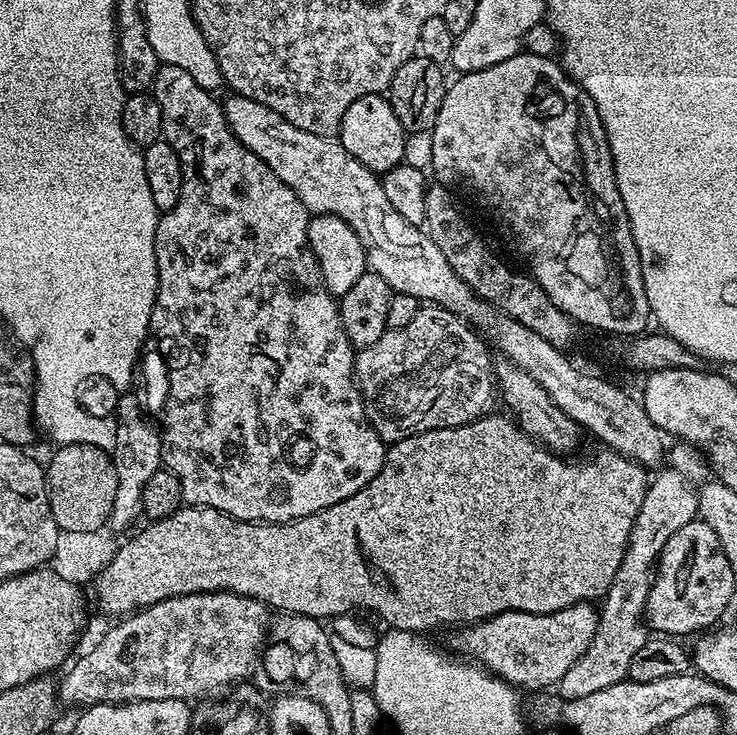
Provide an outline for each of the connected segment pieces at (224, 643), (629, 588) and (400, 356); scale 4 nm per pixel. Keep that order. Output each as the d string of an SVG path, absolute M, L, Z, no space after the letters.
M199 592L166 598L162 602L141 608L123 618L117 619L116 624L68 673L58 682L58 692L68 704L73 704L76 710L83 710L91 704L129 704L135 700L186 700L189 702L219 701L227 697L239 684L245 683L253 675L258 664L258 657L266 644L266 633L270 628L270 609L268 605L252 596L243 596L233 592Z
M678 442L674 446L669 449L666 465L655 473L649 483L646 498L631 527L622 565L614 574L610 590L602 598L594 638L590 646L586 646L586 654L582 654L582 658L578 658L578 662L574 662L574 666L562 674L558 692L565 700L587 698L589 694L598 694L598 690L606 690L606 686L614 686L628 679L634 653L650 639L650 629L644 619L655 564L670 536L699 515L697 498L702 478L702 454L691 444Z
M421 306L418 314L414 314L414 319L408 325L401 328L389 328L387 332L382 334L382 338L378 338L378 342L374 342L374 346L366 346L356 352L356 387L360 389L360 396L364 399L364 411L368 414L369 424L380 435L381 440L395 442L419 432L429 432L439 428L457 428L480 419L491 409L488 407L492 404L492 396L494 400L498 392L494 360L493 357L488 357L487 351L489 352L489 349L486 347L485 341L465 321L450 310L435 306Z

